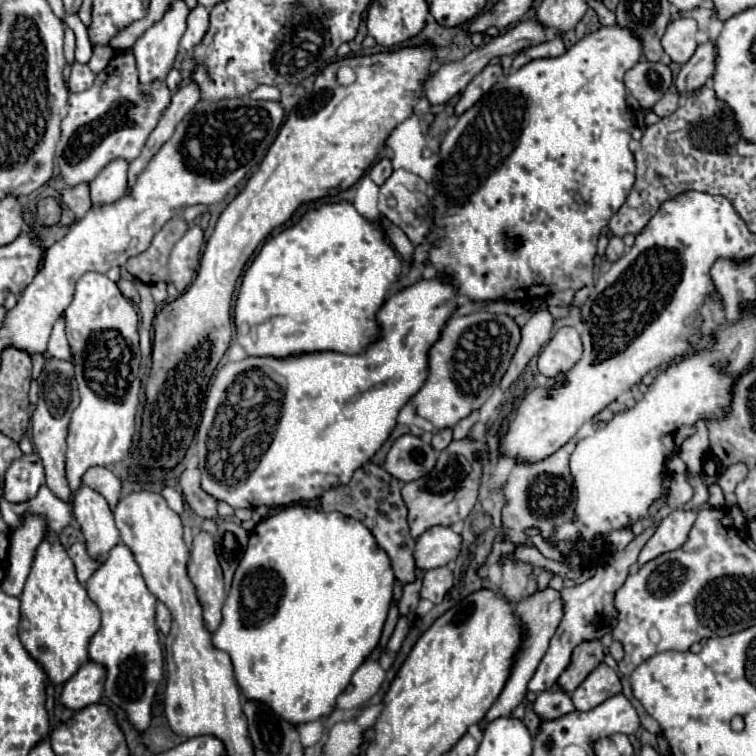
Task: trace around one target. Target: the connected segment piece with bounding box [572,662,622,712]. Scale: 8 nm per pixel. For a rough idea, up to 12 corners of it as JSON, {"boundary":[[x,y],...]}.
{"boundary":[[602,662],[572,692],[586,712],[622,692],[618,674]]}

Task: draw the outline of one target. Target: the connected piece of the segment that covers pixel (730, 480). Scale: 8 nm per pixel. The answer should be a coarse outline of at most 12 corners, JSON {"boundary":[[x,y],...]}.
{"boundary":[[732,464],[722,470],[718,484],[732,494],[748,474],[746,464]]}

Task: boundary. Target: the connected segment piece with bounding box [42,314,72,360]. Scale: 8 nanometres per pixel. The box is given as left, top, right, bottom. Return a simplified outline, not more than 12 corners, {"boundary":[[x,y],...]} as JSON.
{"boundary":[[64,314],[56,320],[45,358],[70,360]]}

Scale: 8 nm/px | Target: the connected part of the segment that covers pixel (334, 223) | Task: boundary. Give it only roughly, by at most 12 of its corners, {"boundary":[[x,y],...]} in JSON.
{"boundary":[[350,202],[266,240],[246,354],[360,354],[400,258]]}

